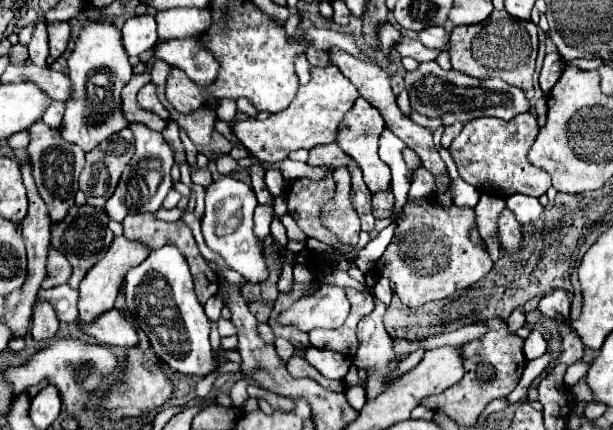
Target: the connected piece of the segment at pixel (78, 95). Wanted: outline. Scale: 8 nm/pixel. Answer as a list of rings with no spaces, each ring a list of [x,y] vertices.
[[[89,22],[71,52],[67,66],[71,78],[71,98],[65,102],[61,136],[71,144],[81,146],[85,152],[91,152],[111,134],[129,126],[121,110],[121,90],[129,82],[133,68],[123,50],[121,32],[107,22]]]

